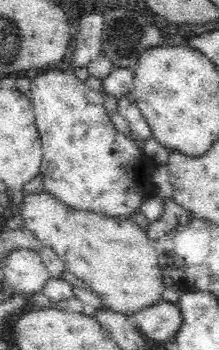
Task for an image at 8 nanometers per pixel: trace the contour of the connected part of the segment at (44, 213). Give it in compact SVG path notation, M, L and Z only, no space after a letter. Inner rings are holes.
M45 191L24 196L18 214L25 220L24 226L35 235L41 246L53 249L59 255L65 270L86 282L89 288L101 297L101 304L104 308L132 318L138 310L161 301L161 295L166 286L163 284L164 276L157 251L153 241L147 238L146 231L133 219L105 217L105 215L89 210L76 211Z

